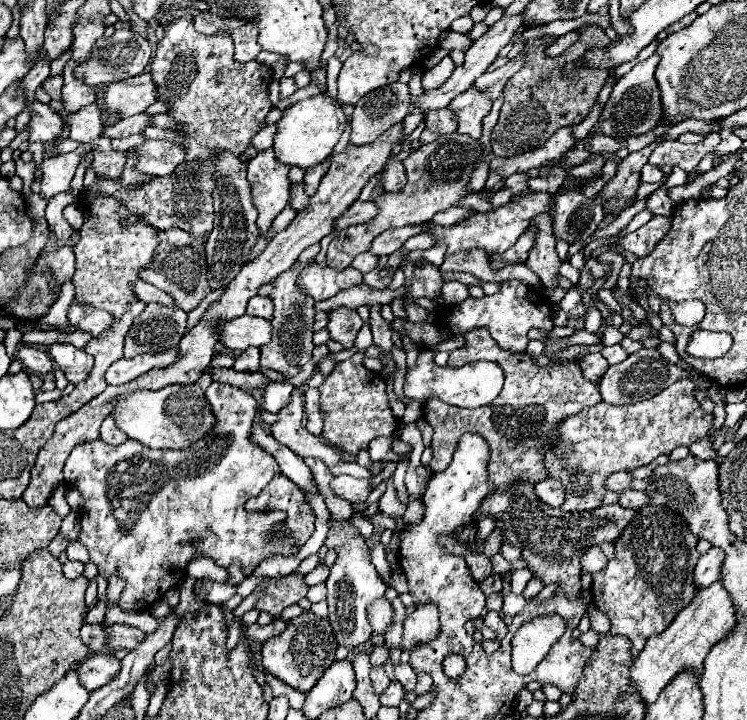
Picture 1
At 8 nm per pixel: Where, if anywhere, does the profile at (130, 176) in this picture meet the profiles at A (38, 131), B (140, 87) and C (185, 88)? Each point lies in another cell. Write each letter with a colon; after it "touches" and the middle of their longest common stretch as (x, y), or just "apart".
A: apart
B: apart
C: touches (138, 187)

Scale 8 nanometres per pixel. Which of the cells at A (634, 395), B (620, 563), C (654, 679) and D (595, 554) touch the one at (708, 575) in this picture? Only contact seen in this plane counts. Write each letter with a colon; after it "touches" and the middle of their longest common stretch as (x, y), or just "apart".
A: apart
B: touches (694, 571)
C: touches (710, 585)
D: apart

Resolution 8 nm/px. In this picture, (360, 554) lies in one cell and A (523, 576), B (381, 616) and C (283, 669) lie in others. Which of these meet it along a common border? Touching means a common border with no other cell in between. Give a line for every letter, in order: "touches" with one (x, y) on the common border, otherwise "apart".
A: apart
B: touches (366, 613)
C: touches (332, 631)

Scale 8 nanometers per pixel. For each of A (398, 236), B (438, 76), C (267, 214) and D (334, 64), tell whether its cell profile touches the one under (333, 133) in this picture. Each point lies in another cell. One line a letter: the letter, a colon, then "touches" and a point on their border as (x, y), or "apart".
A: apart
B: apart
C: touches (278, 159)
D: touches (330, 96)

